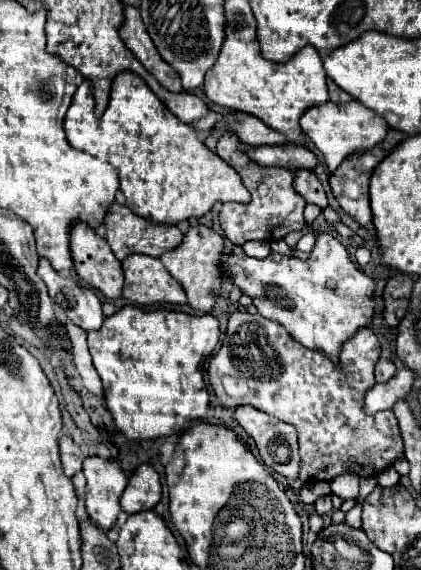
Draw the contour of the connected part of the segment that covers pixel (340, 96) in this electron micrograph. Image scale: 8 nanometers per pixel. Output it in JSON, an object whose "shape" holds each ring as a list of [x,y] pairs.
{"shape":[[[328,79],[328,91],[330,91],[330,101],[334,101],[334,103],[344,103],[344,101],[352,101],[352,97],[346,93],[346,91],[342,91],[332,79]]]}

